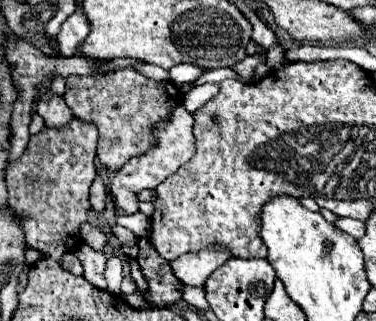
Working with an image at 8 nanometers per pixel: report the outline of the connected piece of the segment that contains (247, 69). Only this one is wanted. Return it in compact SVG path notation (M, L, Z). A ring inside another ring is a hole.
M259 43L256 44L259 46L259 50L261 50L263 54L256 56L256 58L253 56L247 56L232 67L242 83L247 83L248 80L254 76L255 65L266 58L267 48Z

